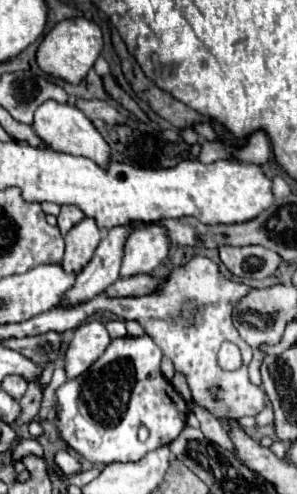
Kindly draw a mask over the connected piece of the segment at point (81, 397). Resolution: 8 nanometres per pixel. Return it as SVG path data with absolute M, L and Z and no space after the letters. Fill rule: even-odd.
M150 336L140 338L116 338L110 342L106 352L80 376L68 380L56 390L56 428L58 436L76 450L90 464L110 464L110 462L138 462L150 450L170 444L186 426L188 408L184 398L172 388L172 384L160 372L162 350L152 342ZM144 424L150 430L148 440L138 440L138 426Z

